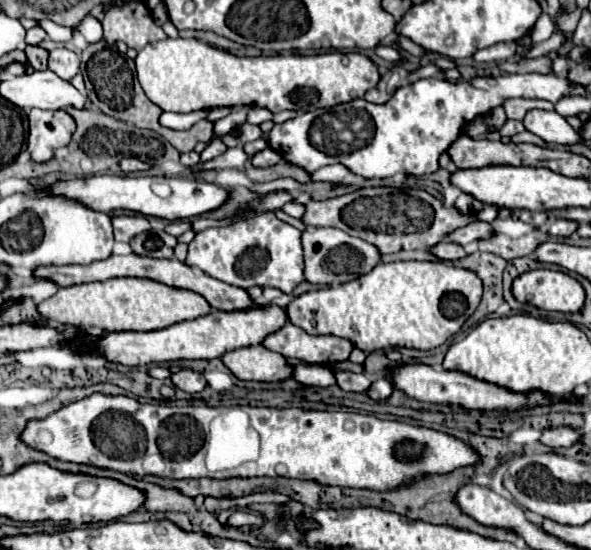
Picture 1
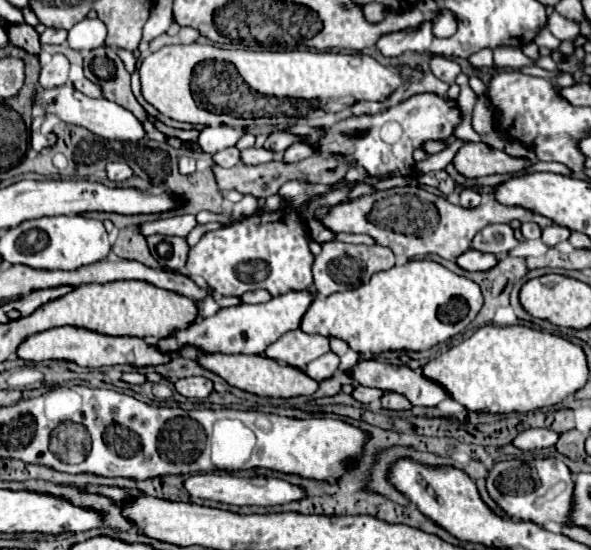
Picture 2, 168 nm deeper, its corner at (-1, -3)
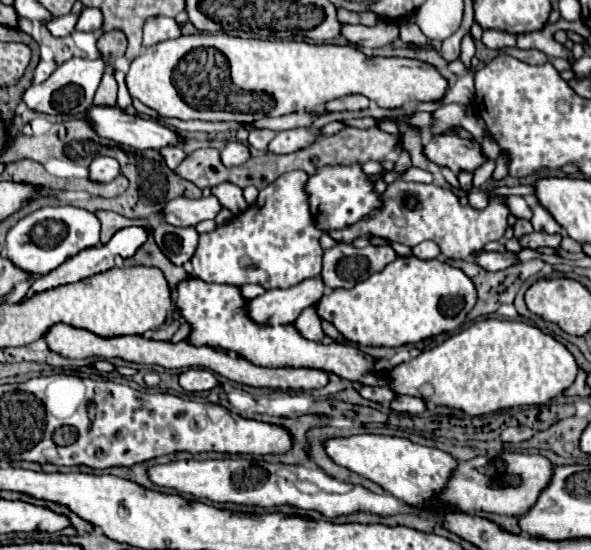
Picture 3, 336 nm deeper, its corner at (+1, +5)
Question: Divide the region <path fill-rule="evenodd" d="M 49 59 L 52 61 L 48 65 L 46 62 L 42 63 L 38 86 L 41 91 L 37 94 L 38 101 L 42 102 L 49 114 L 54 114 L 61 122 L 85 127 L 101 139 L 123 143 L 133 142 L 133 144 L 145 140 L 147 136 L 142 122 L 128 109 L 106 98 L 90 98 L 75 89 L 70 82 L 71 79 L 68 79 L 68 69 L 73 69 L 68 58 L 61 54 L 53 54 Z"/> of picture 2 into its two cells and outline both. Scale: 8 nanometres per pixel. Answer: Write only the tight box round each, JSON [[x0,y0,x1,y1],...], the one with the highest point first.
[[38,54,73,90],[37,82,147,144]]

